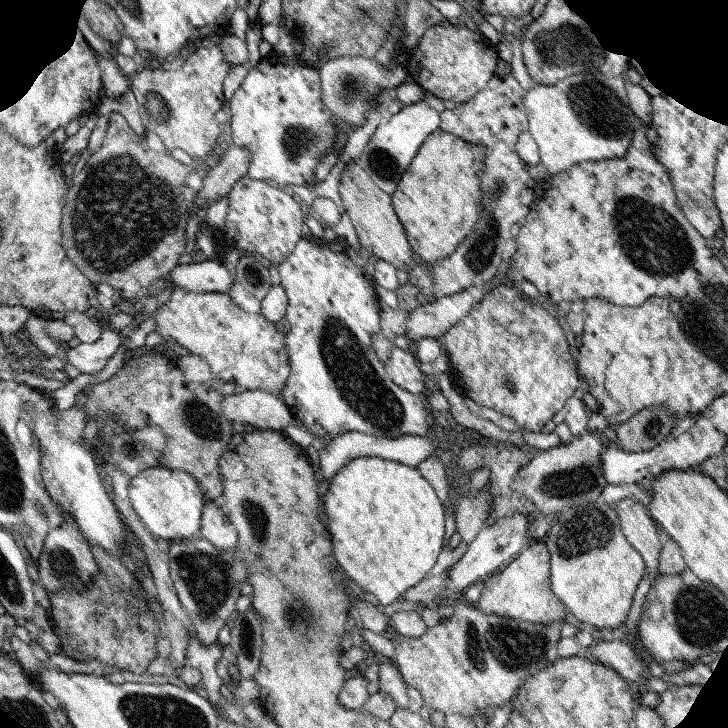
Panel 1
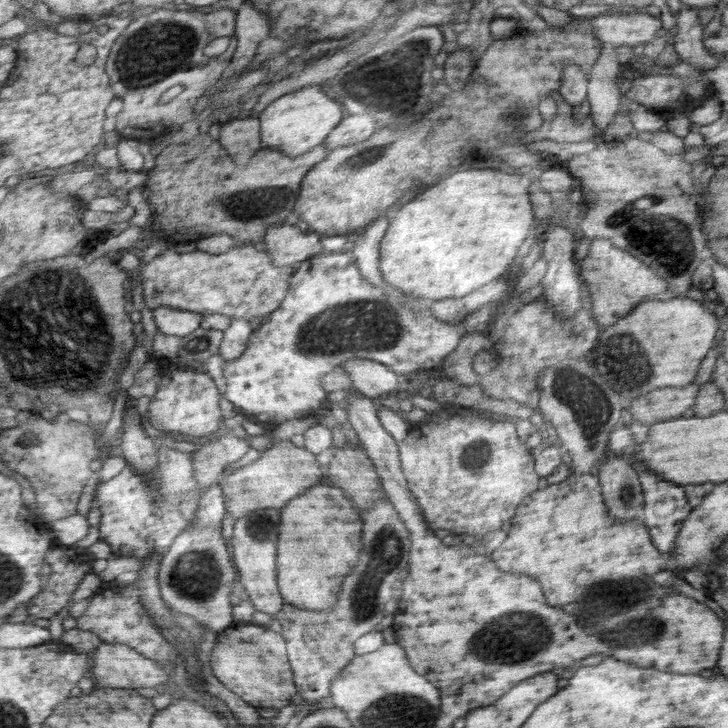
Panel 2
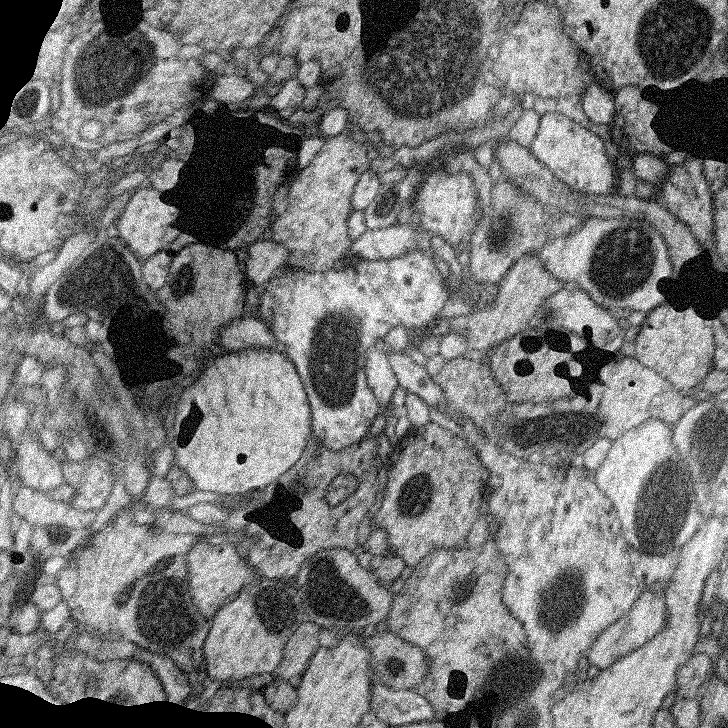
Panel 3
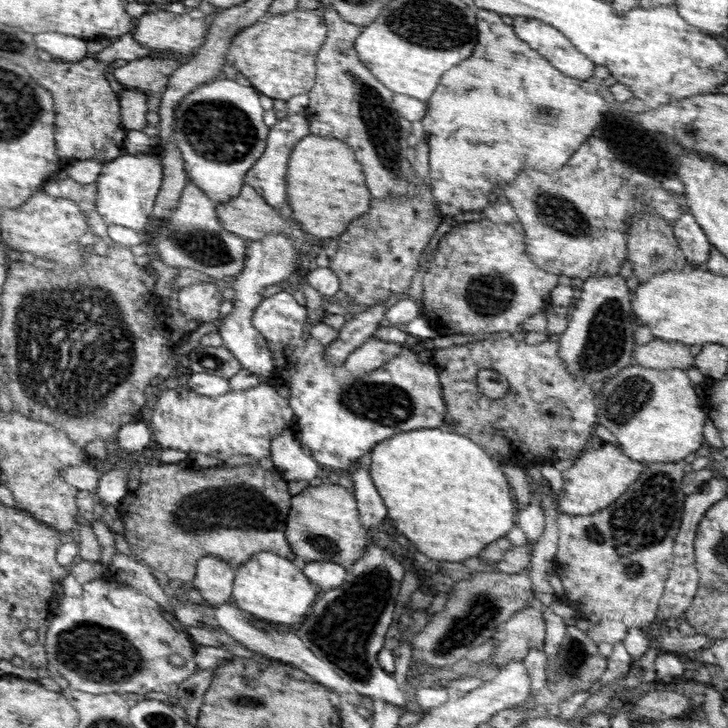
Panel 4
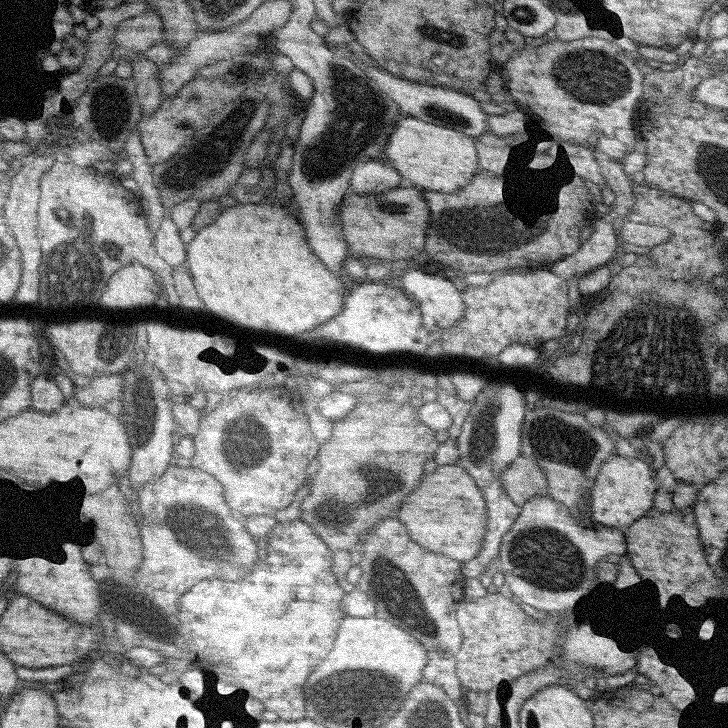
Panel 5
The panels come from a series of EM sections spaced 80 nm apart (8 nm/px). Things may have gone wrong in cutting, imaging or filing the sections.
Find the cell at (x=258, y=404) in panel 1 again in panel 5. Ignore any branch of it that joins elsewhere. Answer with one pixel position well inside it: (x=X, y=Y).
(x=443, y=305)

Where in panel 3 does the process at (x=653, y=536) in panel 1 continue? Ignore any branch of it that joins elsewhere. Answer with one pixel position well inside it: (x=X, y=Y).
(x=301, y=645)

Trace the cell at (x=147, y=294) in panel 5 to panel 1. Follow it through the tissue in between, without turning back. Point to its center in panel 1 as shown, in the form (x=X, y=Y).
(x=521, y=588)

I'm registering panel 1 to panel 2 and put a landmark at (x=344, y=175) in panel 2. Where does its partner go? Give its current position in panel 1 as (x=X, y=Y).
(x=251, y=486)

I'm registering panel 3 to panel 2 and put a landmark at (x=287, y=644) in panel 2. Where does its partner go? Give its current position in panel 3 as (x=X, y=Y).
(x=638, y=367)

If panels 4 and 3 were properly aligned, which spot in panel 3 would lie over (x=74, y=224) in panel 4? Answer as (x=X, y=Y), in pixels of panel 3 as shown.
(x=546, y=77)

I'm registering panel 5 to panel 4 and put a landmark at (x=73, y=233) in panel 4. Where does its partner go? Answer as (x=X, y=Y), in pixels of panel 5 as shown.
(x=663, y=439)

